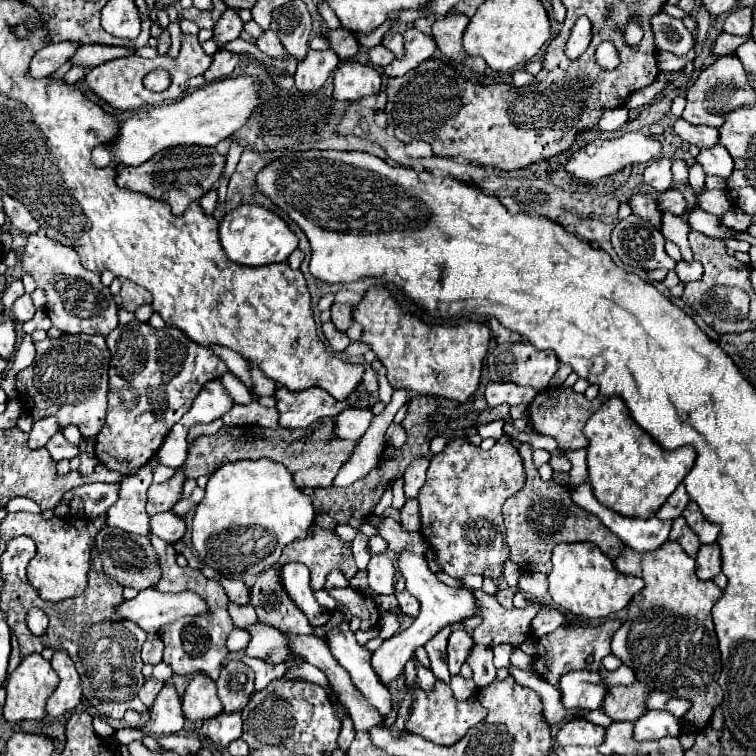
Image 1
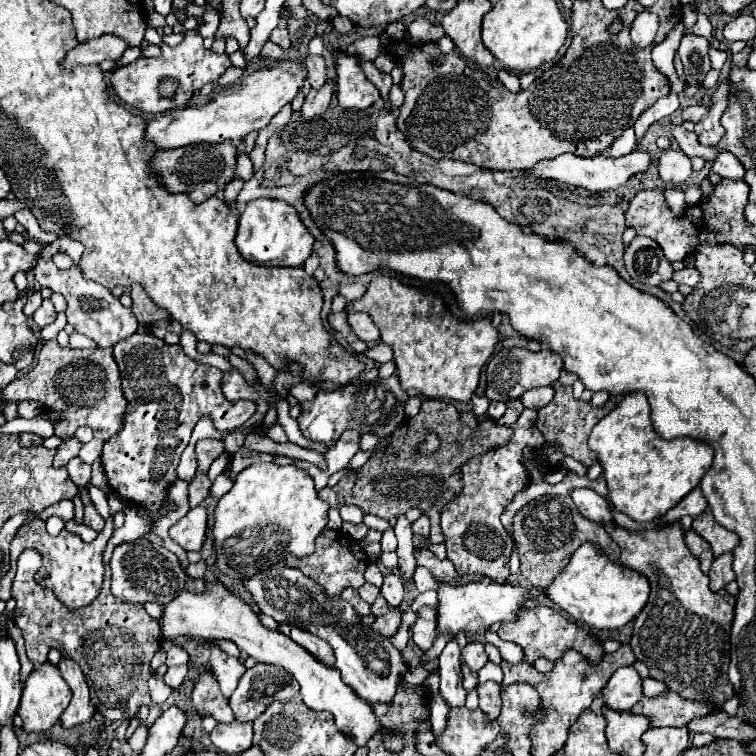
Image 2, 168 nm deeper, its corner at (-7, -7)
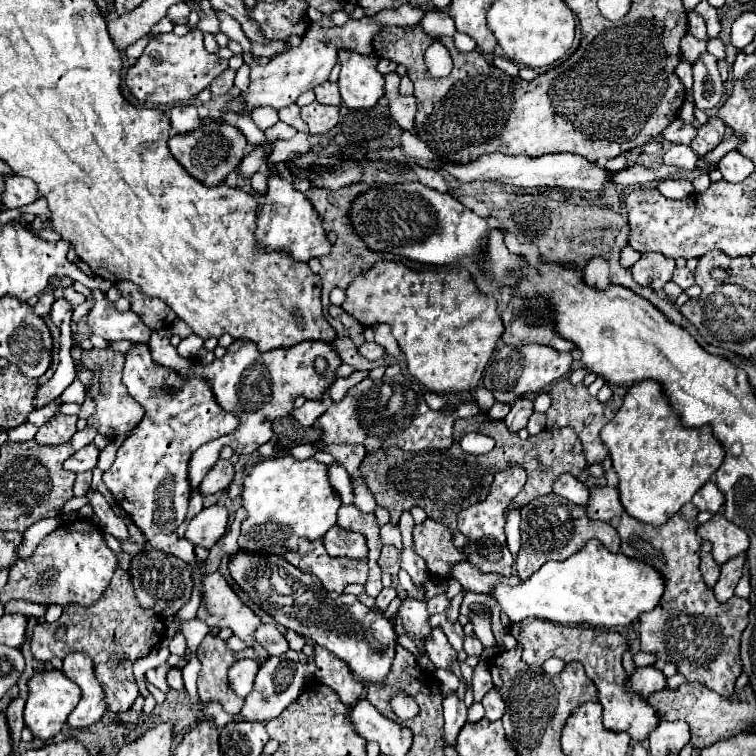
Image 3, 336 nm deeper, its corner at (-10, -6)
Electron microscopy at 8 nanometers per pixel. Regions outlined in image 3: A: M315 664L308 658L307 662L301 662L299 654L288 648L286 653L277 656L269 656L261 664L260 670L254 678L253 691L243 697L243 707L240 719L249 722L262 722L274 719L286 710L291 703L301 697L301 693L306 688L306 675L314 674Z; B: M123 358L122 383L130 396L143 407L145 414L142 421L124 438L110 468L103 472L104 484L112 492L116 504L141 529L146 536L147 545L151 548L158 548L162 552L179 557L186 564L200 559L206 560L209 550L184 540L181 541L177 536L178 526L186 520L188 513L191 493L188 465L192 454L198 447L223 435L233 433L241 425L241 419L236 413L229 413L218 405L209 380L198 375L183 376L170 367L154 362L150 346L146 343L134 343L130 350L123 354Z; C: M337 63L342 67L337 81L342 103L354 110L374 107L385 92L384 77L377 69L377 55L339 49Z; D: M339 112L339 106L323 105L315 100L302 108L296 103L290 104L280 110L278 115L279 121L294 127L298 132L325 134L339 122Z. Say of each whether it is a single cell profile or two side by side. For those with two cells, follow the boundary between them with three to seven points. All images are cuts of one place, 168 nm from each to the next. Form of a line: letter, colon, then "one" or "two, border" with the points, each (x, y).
A: one
B: one
C: one
D: two, border (301, 108), (300, 117), (308, 127), (309, 133)

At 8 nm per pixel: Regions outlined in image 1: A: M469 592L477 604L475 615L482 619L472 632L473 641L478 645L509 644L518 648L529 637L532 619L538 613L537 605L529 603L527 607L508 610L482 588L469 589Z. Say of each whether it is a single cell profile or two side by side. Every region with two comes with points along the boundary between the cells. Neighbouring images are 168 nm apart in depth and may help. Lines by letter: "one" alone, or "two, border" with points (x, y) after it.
A: one

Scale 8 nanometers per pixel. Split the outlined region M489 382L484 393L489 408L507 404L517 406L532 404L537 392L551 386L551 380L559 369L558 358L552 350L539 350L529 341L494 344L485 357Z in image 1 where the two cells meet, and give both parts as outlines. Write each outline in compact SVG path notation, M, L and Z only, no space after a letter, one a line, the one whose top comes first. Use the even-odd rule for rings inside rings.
M527 340L492 345L484 363L487 363L489 381L529 386L536 389L537 392L551 386L551 380L559 369L558 358L552 350L536 349Z
M489 382L483 396L487 406L495 408L503 404L529 406L536 394L536 389L529 386L521 386L511 382Z

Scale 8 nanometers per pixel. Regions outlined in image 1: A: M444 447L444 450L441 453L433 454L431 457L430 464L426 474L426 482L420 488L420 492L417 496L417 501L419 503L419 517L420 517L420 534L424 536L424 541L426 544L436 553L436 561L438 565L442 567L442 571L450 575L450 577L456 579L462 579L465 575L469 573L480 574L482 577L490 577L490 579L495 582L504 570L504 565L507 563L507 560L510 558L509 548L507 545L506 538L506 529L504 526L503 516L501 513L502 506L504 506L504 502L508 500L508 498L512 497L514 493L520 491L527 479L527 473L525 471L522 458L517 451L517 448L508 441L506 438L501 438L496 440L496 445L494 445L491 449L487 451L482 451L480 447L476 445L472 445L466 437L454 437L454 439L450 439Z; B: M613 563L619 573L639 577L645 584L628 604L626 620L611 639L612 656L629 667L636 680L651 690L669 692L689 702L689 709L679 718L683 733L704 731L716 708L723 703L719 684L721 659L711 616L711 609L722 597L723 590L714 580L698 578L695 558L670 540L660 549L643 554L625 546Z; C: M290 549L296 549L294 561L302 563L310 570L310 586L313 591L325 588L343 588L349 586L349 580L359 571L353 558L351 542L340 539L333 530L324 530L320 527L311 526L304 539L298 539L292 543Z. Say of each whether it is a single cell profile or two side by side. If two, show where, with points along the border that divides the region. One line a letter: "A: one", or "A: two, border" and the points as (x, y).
A: one
B: one
C: two, border (348, 580), (339, 570), (333, 569), (326, 576), (325, 587)

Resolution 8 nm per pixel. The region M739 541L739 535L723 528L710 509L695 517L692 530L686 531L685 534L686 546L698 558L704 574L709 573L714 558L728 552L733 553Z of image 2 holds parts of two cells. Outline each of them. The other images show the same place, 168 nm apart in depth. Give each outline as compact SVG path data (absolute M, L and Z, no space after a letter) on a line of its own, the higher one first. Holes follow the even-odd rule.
M710 509L693 519L692 530L711 546L714 558L719 558L728 552L733 553L739 545L739 535L723 528L715 520Z
M694 530L686 531L685 543L690 552L698 558L700 562L701 571L704 574L709 573L712 562L714 561L714 555L711 546L705 541L705 539L699 537Z

